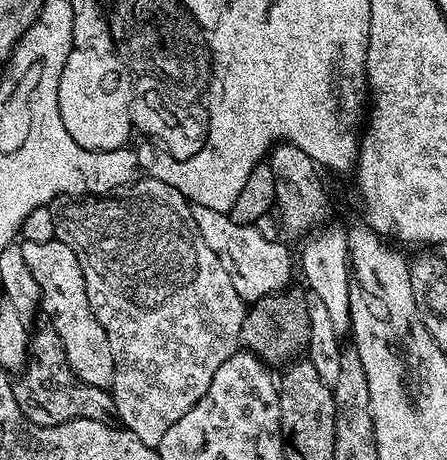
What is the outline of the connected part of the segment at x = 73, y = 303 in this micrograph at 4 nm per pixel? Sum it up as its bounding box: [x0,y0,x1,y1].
[20,239,114,389]

